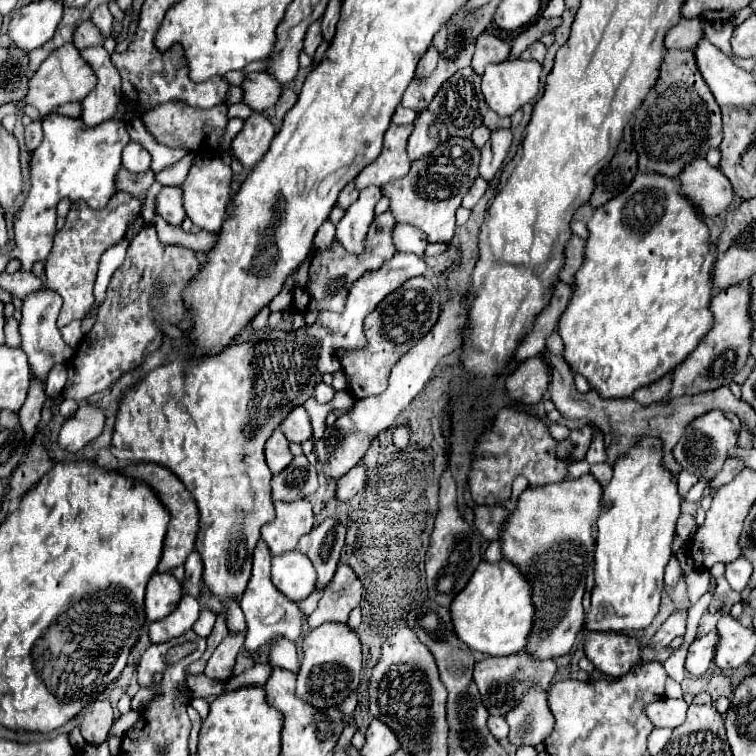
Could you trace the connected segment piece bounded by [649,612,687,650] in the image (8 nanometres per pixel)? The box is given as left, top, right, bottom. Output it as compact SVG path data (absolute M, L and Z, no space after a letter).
M675 612L671 614L655 632L655 636L649 640L649 646L653 650L663 650L669 646L669 642L675 636L683 636L685 634L685 620L687 620L687 612Z

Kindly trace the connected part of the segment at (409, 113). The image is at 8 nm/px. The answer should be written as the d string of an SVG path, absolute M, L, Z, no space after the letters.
M397 106L395 114L393 114L393 124L411 124L415 116L417 116L415 110L409 110L409 108L403 108L403 106Z

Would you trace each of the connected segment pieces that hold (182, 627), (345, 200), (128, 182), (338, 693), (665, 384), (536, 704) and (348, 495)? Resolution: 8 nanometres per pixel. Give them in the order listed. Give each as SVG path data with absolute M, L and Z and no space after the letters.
M183 596L177 610L169 614L169 618L157 620L149 624L149 638L151 642L167 642L171 638L181 636L185 630L189 630L195 620L199 618L199 602L193 596Z
M349 182L349 184L341 190L339 200L337 200L337 206L339 206L339 208L343 208L343 210L347 210L347 208L349 208L349 204L357 200L357 196L359 196L359 192L357 192L357 188L355 188L355 182Z
M121 168L121 178L119 180L119 186L123 192L131 192L133 196L141 196L141 200L145 200L147 196L147 188L155 182L155 174L149 170L147 174L133 174L125 168Z
M321 624L303 640L303 660L297 674L297 696L317 710L339 706L359 686L361 676L361 642L345 624Z
M671 374L663 376L661 380L657 380L649 386L639 388L631 398L637 398L637 402L645 402L645 406L649 406L649 404L659 402L661 398L665 398L669 394L669 388L671 388Z
M533 686L533 690L529 690L529 694L525 694L525 698L505 714L505 720L509 726L509 742L513 746L541 744L553 730L555 722L547 706L547 690Z
M355 466L351 468L345 476L341 476L337 480L337 490L335 490L335 498L341 502L349 502L365 484L365 468L363 466Z

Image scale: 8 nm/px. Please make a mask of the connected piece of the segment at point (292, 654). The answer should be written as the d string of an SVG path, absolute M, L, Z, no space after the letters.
M277 638L277 642L273 642L273 646L269 648L269 664L297 672L299 670L299 656L297 656L295 644L289 642L287 638Z

